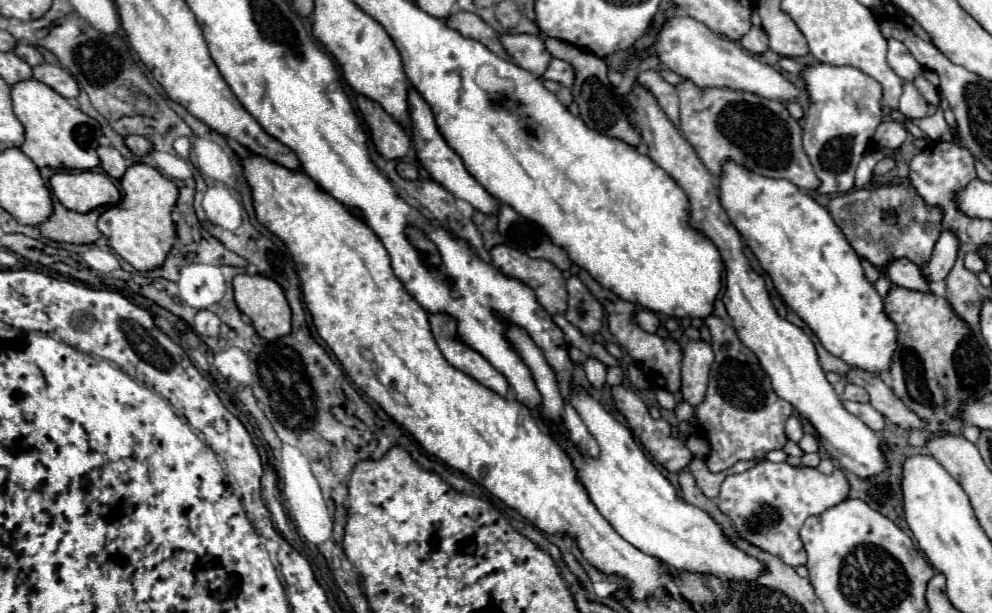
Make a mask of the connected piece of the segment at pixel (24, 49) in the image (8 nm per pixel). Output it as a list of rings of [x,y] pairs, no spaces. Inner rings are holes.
[[[16,43],[14,45],[14,49],[12,49],[12,53],[16,53],[20,59],[24,59],[28,65],[40,65],[44,59],[42,59],[42,55],[38,53],[38,49],[36,47],[32,47],[32,45],[24,45],[24,43]]]

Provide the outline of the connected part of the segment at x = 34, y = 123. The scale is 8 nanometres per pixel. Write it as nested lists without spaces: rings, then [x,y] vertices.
[[[24,79],[12,85],[12,105],[14,115],[26,129],[26,139],[20,149],[38,167],[48,165],[54,169],[94,169],[100,163],[96,155],[100,125],[48,85],[36,79]]]

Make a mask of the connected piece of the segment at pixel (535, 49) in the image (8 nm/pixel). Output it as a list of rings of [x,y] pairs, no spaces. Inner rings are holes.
[[[508,33],[508,35],[498,35],[504,51],[512,61],[528,71],[532,71],[536,77],[544,75],[544,69],[550,63],[550,53],[544,45],[544,39],[538,35],[518,35],[518,33]]]

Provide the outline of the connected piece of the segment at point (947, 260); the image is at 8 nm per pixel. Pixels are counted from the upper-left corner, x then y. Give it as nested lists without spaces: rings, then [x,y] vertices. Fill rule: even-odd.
[[[942,231],[940,239],[934,245],[930,261],[922,267],[922,275],[926,277],[928,283],[942,281],[950,273],[956,261],[956,251],[958,251],[958,239],[954,237],[954,233]]]

